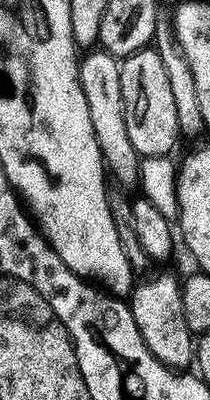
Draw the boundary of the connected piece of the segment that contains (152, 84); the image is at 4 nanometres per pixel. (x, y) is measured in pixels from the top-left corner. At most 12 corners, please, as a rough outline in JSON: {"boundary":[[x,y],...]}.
{"boundary":[[155,49],[123,59],[122,100],[141,159],[182,142]]}

